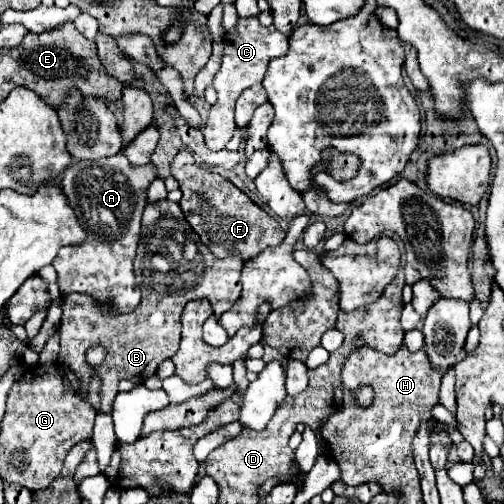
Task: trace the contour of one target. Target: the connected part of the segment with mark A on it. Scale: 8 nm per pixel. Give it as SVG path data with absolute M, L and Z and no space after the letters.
M122 152L94 162L74 162L64 170L64 194L88 236L84 244L60 248L52 262L64 296L70 292L90 294L100 304L106 300L114 302L120 312L130 312L138 306L140 288L134 280L132 262L140 240L140 218L146 206L146 190L154 178L158 178L154 164L132 166Z

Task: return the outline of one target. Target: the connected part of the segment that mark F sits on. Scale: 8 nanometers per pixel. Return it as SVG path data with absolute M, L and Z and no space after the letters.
M180 150L170 168L170 174L178 180L182 190L180 208L186 220L216 258L236 256L242 262L248 262L266 248L278 246L284 240L286 232L280 228L276 218L256 206L240 188L230 184L220 174L200 168L188 150Z

